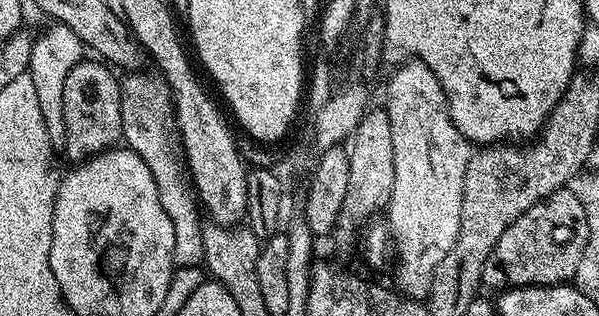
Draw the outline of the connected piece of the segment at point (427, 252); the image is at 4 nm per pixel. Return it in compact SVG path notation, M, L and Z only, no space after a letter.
M411 59L393 70L386 85L384 108L388 123L392 123L392 167L396 167L396 183L384 210L393 252L398 252L398 266L394 269L397 292L409 299L429 298L432 275L444 263L444 255L452 251L456 235L460 235L460 207L464 199L464 171L472 152L472 142L452 123L446 96L432 71L424 62Z

